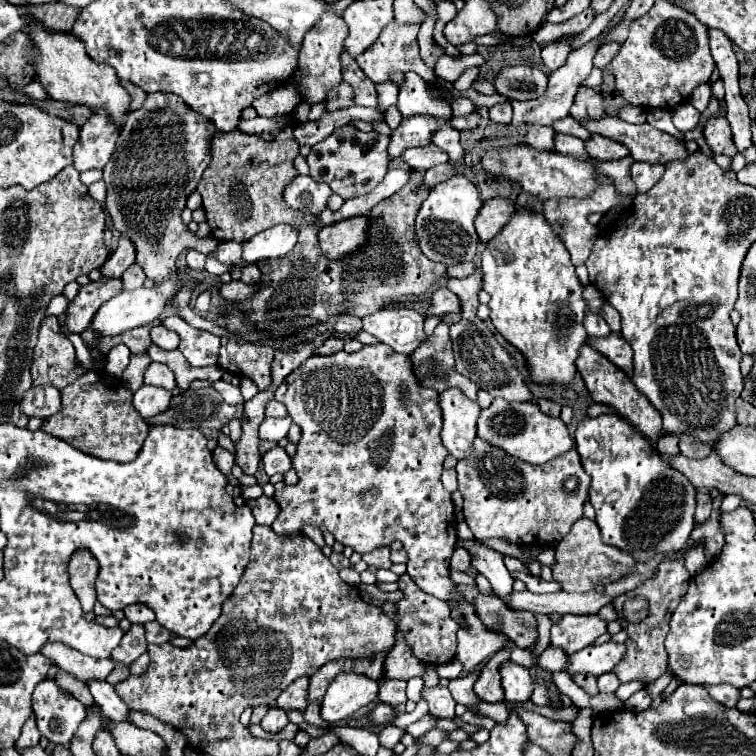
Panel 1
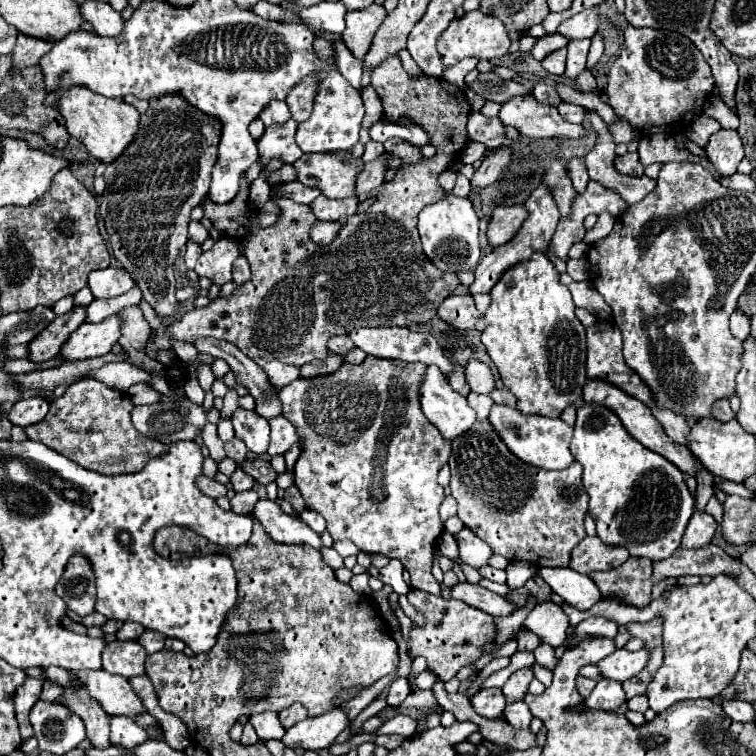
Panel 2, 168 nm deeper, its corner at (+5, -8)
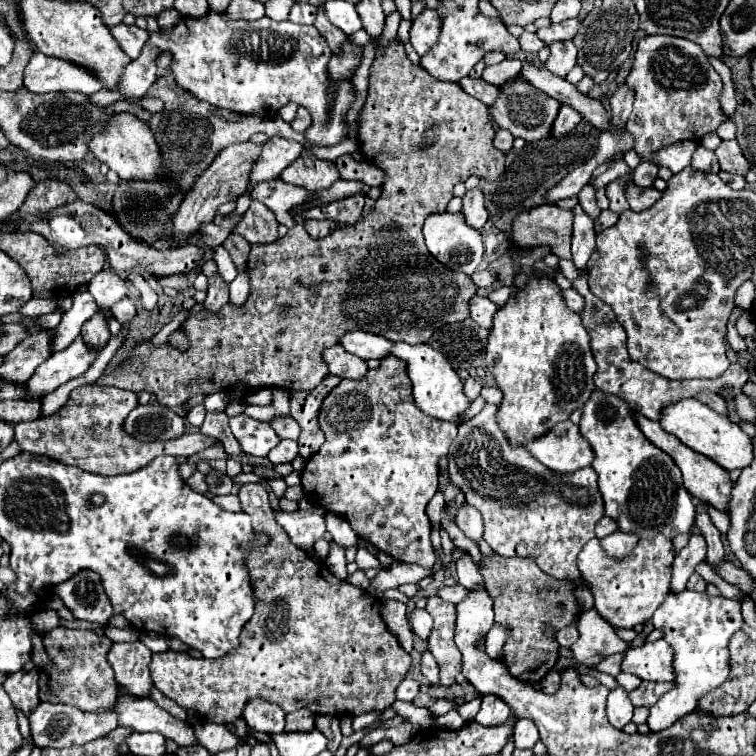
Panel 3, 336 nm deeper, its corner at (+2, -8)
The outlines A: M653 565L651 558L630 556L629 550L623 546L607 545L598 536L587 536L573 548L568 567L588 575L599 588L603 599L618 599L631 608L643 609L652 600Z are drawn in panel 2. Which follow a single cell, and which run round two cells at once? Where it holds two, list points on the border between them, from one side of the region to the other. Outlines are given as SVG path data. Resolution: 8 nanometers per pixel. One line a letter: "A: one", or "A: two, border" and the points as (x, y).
A: two, border (629, 555), (618, 567), (592, 571), (588, 575)

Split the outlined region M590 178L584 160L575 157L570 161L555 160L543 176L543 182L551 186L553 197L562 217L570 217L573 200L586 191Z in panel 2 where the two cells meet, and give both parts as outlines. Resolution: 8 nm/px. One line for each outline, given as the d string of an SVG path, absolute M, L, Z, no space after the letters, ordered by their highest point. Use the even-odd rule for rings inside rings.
M578 157L570 159L570 161L566 162L566 170L575 191L578 194L585 192L590 178L584 160Z
M561 159L552 162L547 174L543 176L543 182L551 186L560 215L562 217L570 217L573 200L576 199L578 193L575 191L567 174L566 162Z

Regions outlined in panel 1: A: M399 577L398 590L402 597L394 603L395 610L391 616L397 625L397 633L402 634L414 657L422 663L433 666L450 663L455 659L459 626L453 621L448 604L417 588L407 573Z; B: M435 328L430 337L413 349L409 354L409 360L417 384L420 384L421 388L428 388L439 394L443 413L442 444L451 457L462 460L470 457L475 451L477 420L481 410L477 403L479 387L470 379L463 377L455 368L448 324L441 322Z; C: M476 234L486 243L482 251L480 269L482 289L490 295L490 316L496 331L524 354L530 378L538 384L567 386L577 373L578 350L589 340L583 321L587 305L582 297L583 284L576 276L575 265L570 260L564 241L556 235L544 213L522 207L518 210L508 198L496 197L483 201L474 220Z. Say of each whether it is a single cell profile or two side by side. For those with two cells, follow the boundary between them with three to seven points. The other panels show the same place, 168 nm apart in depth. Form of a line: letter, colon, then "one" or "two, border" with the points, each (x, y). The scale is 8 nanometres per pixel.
A: one
B: two, border (438, 393), (450, 387), (456, 387), (466, 396), (476, 401)
C: two, border (515, 209), (498, 232), (486, 243)

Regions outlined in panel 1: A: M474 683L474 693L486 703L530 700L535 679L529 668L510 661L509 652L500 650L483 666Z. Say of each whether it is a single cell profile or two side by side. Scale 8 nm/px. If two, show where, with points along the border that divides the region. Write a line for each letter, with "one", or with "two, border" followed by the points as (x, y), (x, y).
A: two, border (508, 659), (505, 659), (497, 667), (505, 700)

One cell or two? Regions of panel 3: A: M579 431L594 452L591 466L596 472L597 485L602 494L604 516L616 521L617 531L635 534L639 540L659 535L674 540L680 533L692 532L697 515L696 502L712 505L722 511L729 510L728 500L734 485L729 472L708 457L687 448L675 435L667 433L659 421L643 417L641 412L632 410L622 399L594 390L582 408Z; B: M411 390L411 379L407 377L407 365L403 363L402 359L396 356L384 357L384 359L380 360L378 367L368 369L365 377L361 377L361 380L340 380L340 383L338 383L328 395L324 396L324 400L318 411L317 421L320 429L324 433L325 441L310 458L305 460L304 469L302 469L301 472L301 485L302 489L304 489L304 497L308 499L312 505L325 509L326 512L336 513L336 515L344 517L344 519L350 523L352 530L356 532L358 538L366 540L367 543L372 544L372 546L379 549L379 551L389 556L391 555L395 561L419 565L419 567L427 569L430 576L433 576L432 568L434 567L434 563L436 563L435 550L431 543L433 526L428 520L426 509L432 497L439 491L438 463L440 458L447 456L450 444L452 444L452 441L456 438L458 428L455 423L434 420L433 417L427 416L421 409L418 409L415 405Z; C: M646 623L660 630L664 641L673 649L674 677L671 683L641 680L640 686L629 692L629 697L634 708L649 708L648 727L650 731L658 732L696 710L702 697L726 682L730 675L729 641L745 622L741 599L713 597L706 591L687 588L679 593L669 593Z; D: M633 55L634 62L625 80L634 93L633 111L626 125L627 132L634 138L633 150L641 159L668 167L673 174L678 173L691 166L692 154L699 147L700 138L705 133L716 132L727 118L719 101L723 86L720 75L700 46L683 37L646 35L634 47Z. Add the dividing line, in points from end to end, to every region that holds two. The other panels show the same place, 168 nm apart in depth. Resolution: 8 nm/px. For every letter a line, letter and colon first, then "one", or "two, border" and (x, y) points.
A: two, border (634, 411), (632, 415), (639, 430), (671, 458), (680, 471), (683, 486), (696, 501)
B: one
C: two, border (672, 683), (672, 686), (648, 707)
D: two, border (698, 142), (685, 139), (662, 145), (650, 155), (653, 161)

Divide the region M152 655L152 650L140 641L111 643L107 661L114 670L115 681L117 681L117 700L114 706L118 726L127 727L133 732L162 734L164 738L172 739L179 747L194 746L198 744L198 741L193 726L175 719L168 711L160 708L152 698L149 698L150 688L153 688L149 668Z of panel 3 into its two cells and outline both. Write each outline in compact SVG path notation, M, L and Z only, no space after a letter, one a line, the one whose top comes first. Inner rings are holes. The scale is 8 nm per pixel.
M140 641L111 643L107 661L114 670L115 681L130 696L149 697L153 688L149 668L152 655L152 650Z
M117 684L117 700L114 704L118 726L133 732L156 732L172 739L179 747L198 744L193 726L175 719L168 711L159 707L152 698L134 697Z

